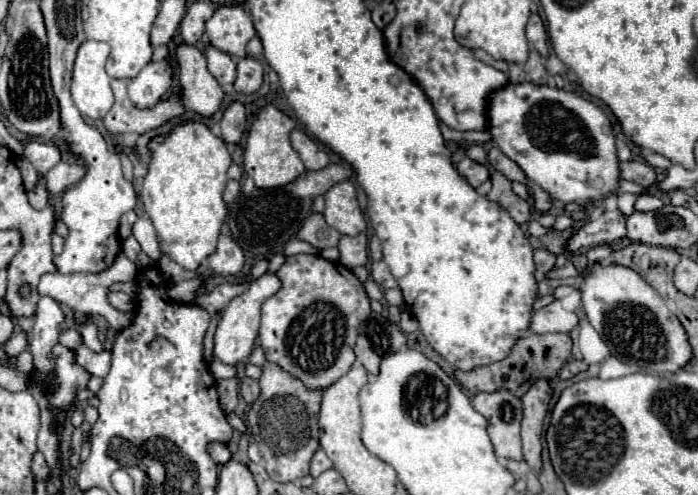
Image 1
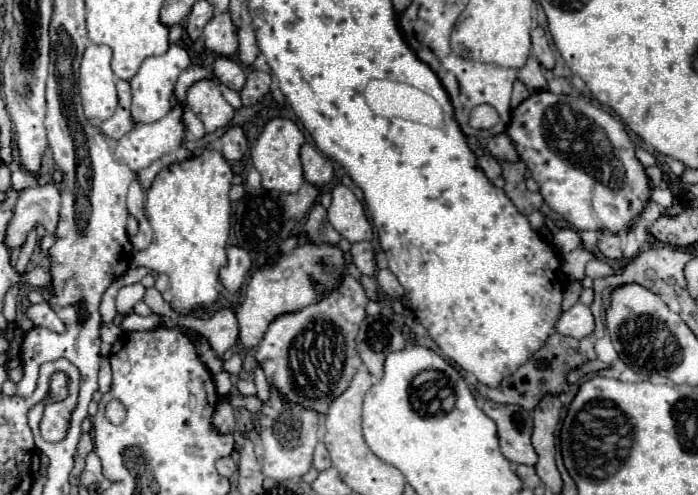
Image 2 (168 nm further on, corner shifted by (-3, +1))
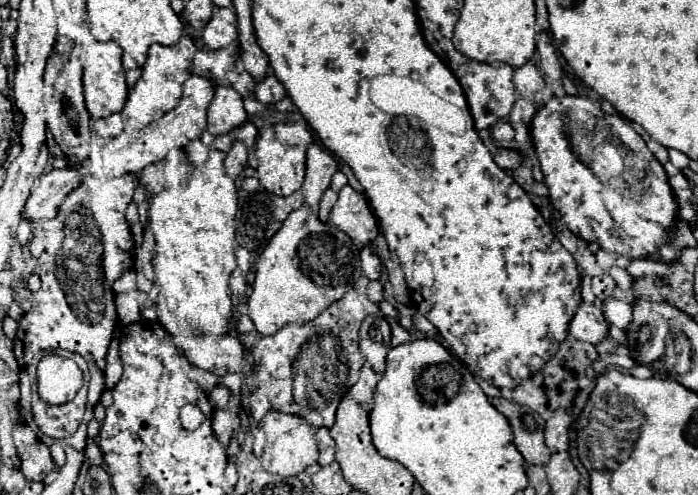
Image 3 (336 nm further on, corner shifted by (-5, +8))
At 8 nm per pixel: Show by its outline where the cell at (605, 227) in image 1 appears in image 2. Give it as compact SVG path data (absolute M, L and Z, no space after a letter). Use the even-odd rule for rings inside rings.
M602 231L598 235L598 249L608 259L622 259L620 235L618 233L610 233L610 231Z

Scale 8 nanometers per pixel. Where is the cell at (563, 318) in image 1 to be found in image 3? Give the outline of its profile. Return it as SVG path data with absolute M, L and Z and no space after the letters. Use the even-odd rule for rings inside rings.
M582 302L570 324L568 324L568 334L574 336L576 340L584 340L584 342L590 342L590 344L596 344L602 340L602 336L606 334L608 330L608 324L606 324L606 318L604 318L604 312L592 304L586 304Z

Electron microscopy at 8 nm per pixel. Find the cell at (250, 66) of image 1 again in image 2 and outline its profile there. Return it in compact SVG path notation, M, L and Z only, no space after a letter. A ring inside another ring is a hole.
M250 69L248 77L246 77L246 83L244 83L242 91L240 91L240 97L242 97L244 105L254 105L268 91L270 91L270 75L264 73L264 71Z

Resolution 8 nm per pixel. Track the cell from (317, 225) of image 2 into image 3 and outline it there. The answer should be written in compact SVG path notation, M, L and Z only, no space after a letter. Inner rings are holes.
M328 188L328 190L324 192L324 196L322 196L322 202L320 202L320 210L318 210L318 216L320 216L320 220L328 220L330 208L336 204L336 198L338 198L338 194L336 194L332 188Z

